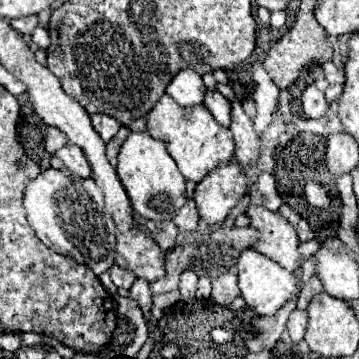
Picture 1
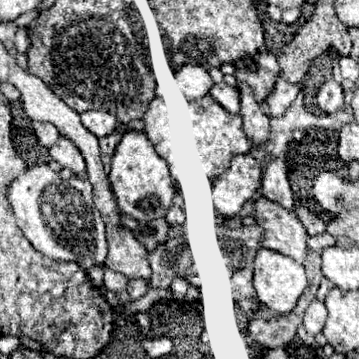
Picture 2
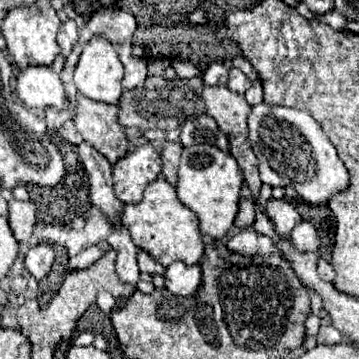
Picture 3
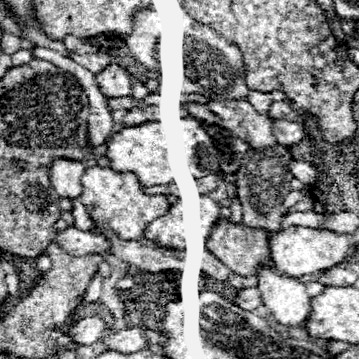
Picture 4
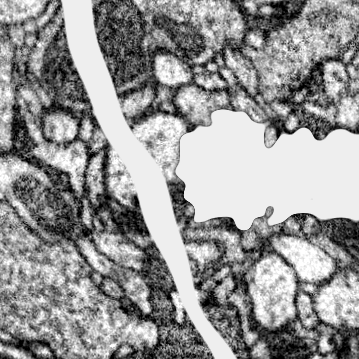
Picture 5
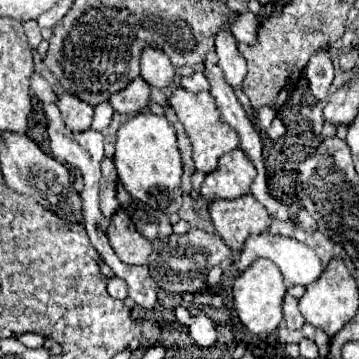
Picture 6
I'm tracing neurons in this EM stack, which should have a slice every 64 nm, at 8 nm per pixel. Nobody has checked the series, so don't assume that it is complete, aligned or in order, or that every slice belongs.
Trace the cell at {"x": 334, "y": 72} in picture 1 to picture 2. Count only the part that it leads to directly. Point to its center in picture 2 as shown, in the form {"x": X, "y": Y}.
{"x": 350, "y": 70}

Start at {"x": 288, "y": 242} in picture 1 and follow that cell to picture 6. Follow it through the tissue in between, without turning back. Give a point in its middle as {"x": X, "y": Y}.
{"x": 236, "y": 220}

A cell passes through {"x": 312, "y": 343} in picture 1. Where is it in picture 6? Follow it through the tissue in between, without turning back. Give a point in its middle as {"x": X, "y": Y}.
{"x": 331, "y": 304}

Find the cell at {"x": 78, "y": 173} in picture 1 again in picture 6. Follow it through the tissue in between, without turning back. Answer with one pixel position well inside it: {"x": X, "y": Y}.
{"x": 77, "y": 116}

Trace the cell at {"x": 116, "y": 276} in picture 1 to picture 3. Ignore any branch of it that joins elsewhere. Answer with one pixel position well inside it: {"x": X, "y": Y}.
{"x": 237, "y": 80}

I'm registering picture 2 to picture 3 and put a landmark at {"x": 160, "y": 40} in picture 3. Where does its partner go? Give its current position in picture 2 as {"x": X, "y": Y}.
{"x": 191, "y": 321}

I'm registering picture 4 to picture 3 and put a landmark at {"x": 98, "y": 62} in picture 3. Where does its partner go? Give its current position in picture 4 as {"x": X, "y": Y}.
{"x": 312, "y": 251}

